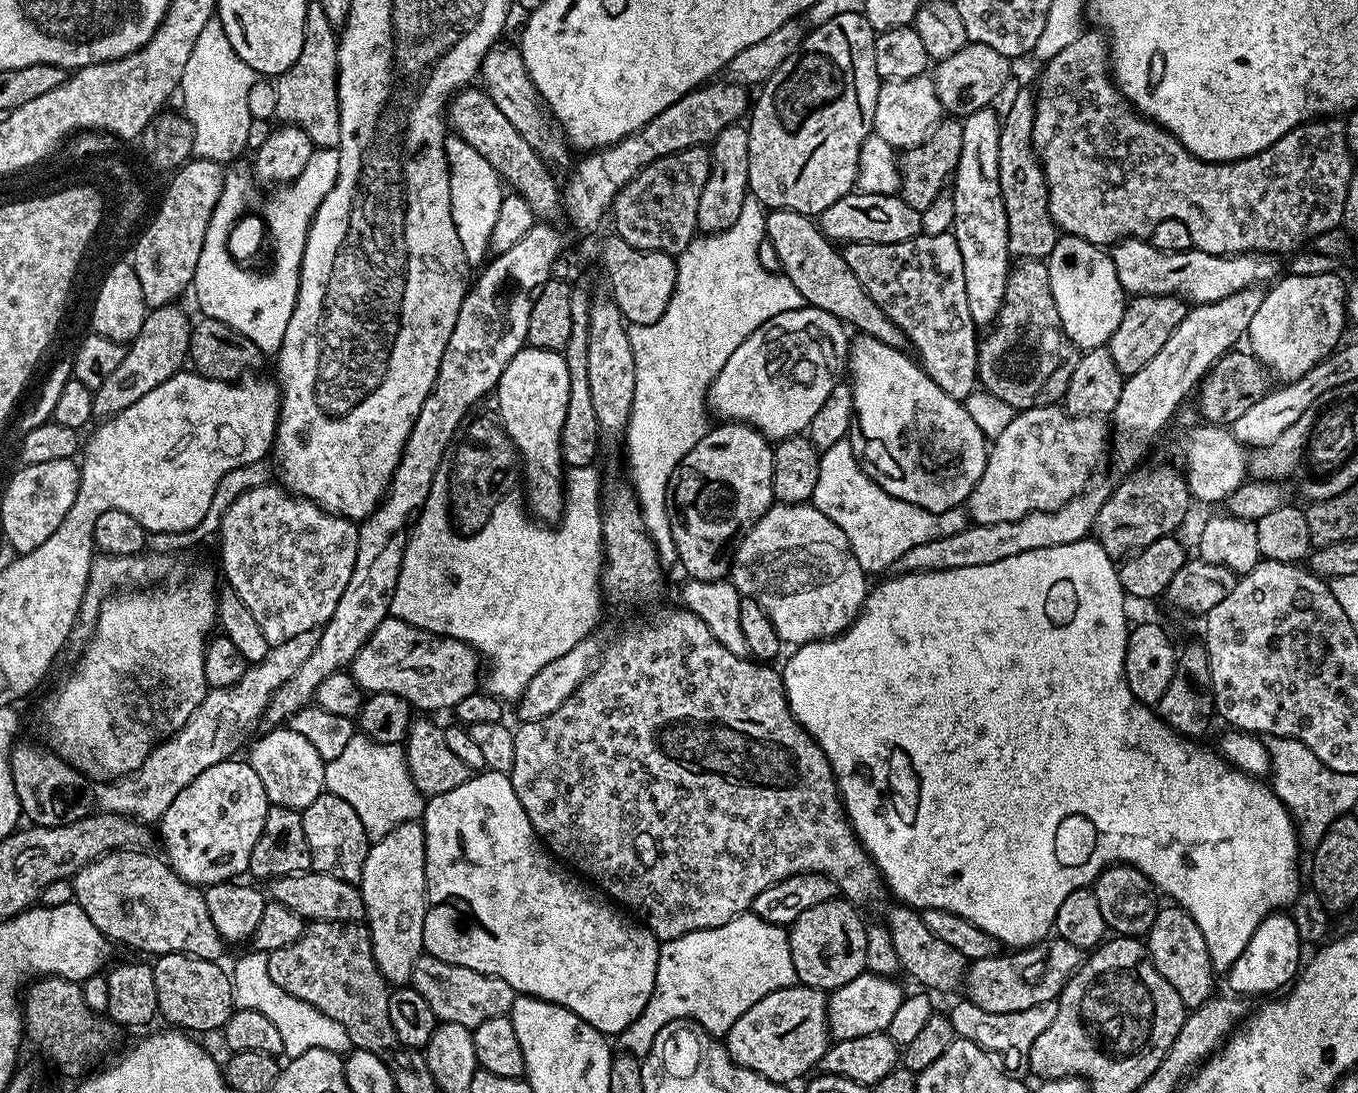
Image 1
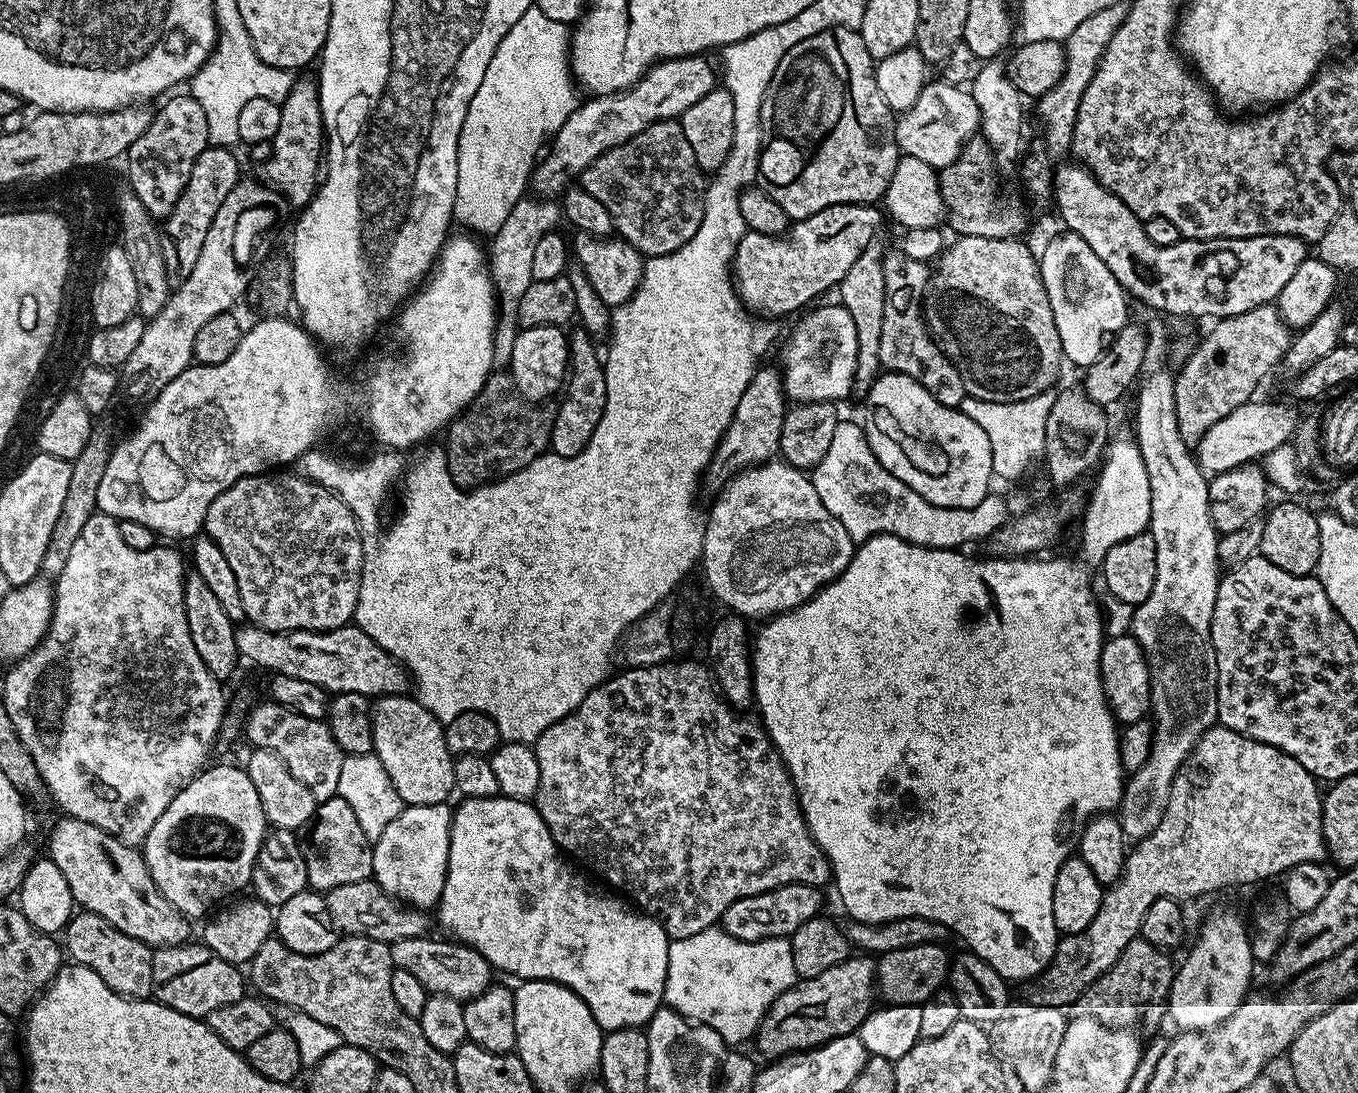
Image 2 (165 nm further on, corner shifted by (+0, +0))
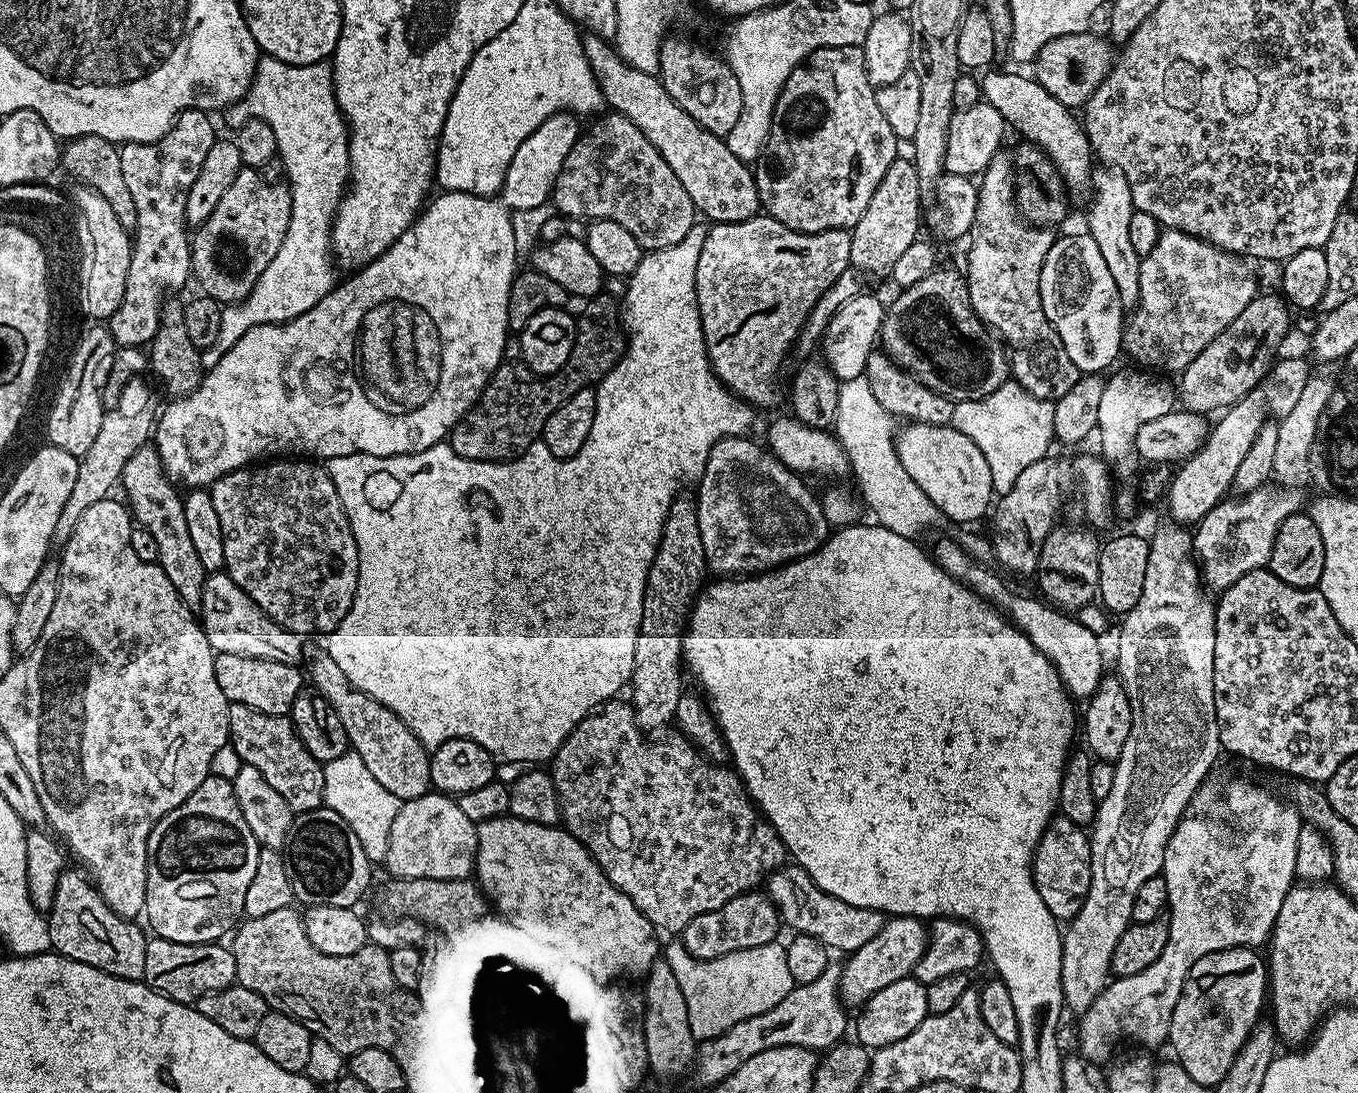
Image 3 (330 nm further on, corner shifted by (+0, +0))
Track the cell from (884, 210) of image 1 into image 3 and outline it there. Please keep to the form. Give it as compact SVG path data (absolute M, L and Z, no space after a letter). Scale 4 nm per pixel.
M761 214L751 216L748 220L734 222L733 224L712 224L704 233L704 245L702 254L698 254L698 266L696 267L696 300L700 303L700 321L704 324L704 341L708 344L710 363L717 376L727 387L731 388L737 396L741 397L745 404L752 405L753 409L772 408L780 400L780 388L772 379L780 372L788 352L793 351L796 339L800 336L802 326L818 298L851 265L850 242L852 234L846 228L831 228L825 232L796 232L787 228L782 222L775 220L773 216Z

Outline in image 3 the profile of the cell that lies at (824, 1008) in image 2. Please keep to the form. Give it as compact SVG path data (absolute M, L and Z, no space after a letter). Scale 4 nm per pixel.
M894 916L883 926L878 938L851 953L840 971L840 996L849 1009L859 1009L886 986L907 981L915 973L928 945L929 925L918 916Z

